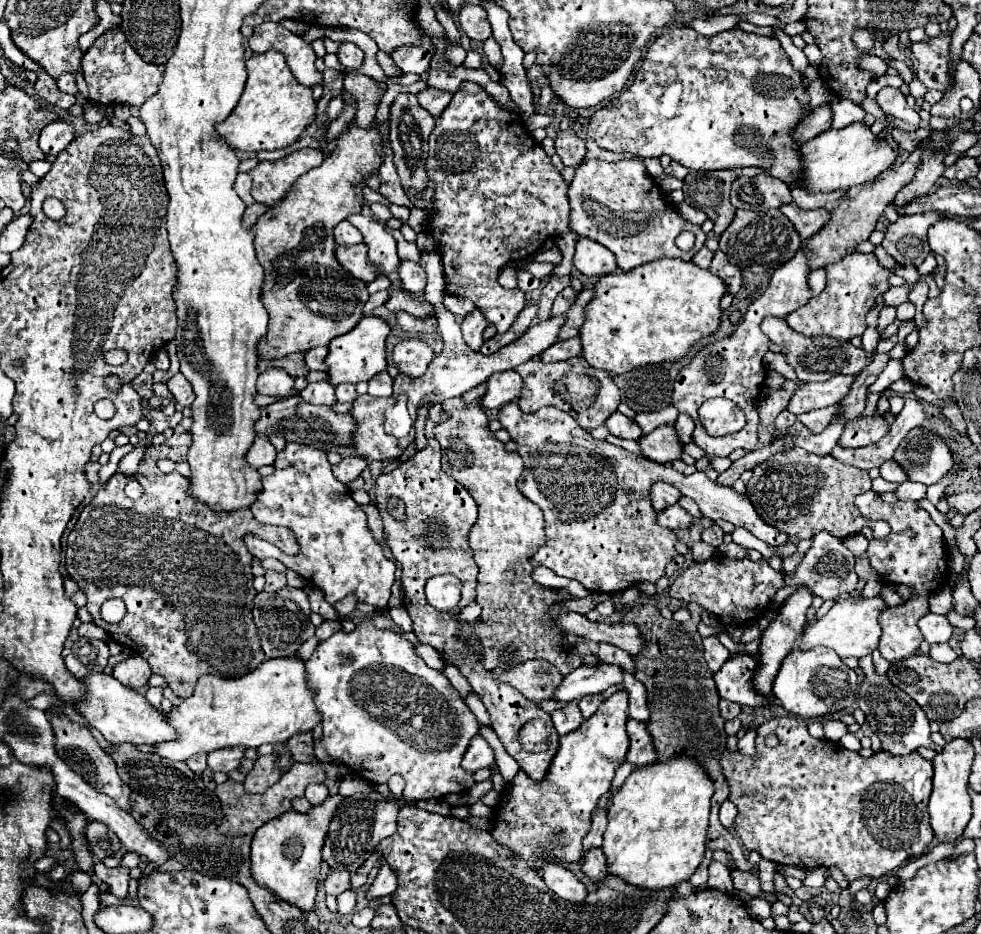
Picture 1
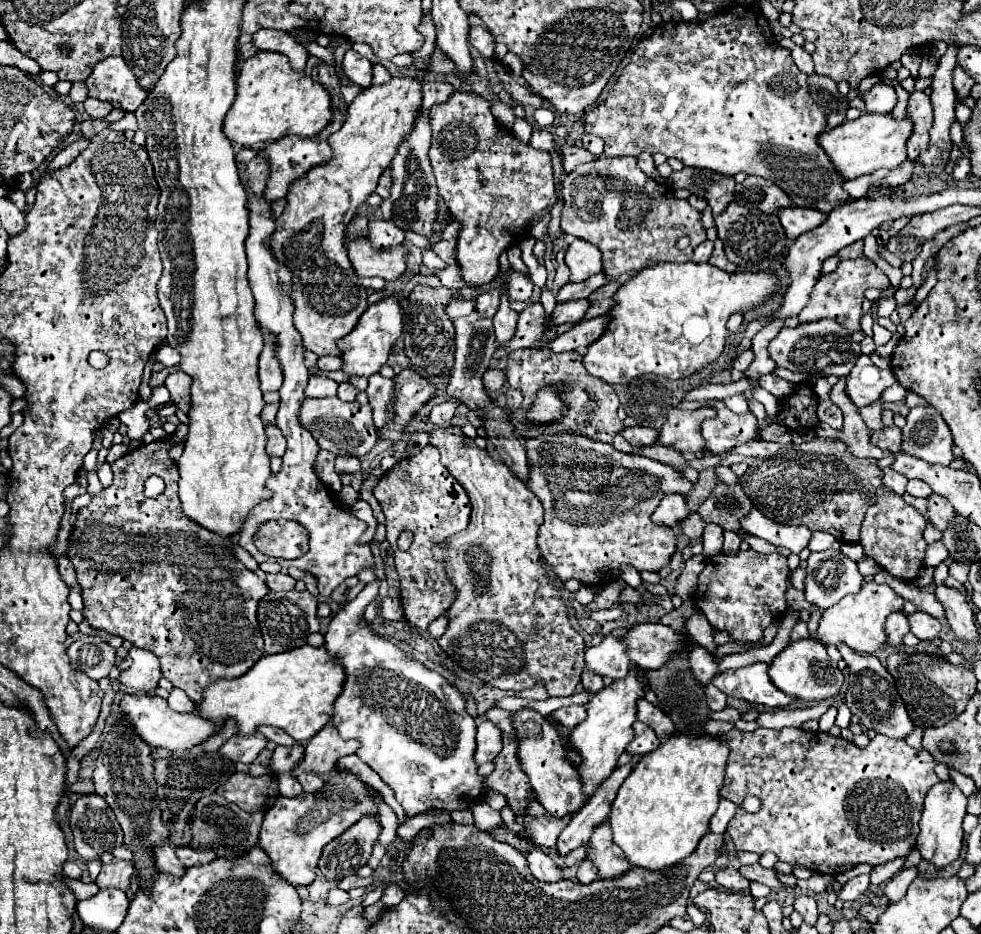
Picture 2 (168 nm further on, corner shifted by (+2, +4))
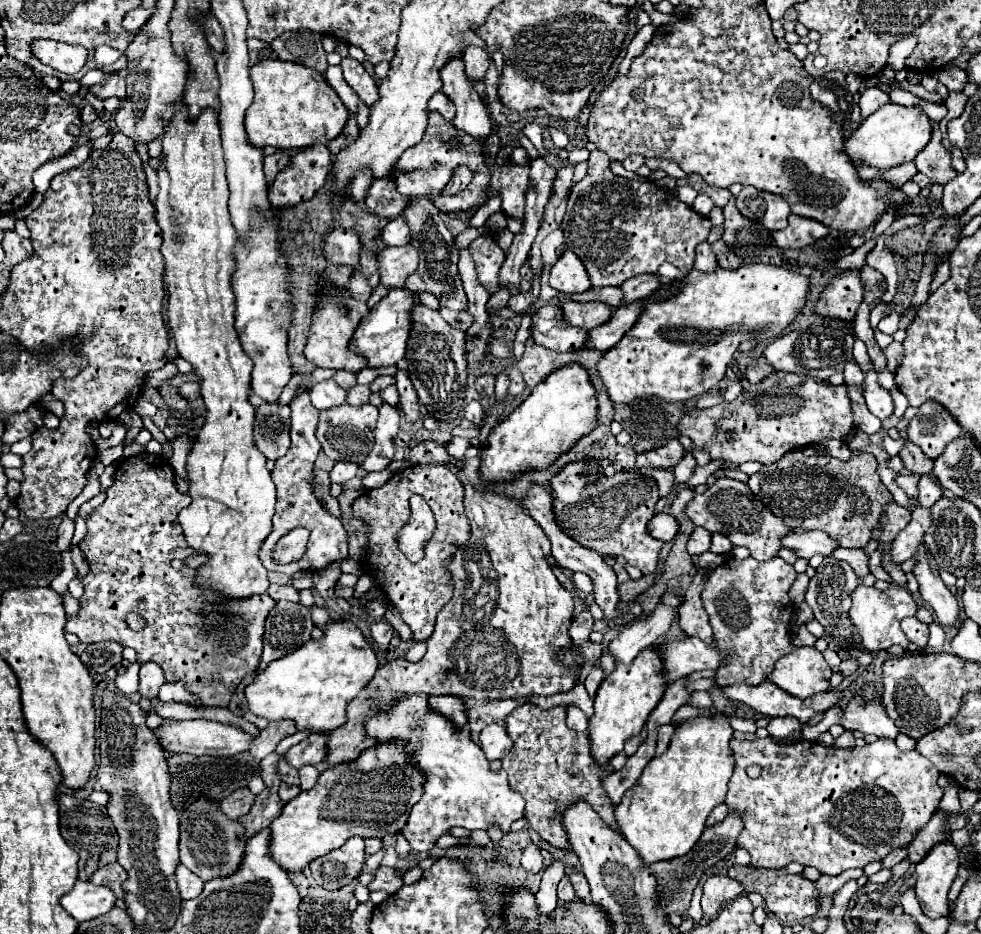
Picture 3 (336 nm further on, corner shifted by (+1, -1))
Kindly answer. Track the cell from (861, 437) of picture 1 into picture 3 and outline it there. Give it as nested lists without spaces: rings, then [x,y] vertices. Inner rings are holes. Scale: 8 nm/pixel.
[[[910,440],[904,442],[900,454],[898,454],[904,462],[904,468],[914,472],[914,474],[930,474],[932,472],[932,460],[928,460],[924,456],[924,452],[920,452],[920,448],[916,448],[916,444],[912,444]]]

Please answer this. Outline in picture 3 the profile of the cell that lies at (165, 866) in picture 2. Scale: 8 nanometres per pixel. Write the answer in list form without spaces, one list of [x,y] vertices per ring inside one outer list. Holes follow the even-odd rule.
[[[178,864],[178,868],[176,868],[176,882],[178,882],[178,892],[180,892],[182,900],[196,898],[204,886],[204,882],[200,878],[196,878],[196,874],[190,872],[188,868],[184,868],[182,864]]]

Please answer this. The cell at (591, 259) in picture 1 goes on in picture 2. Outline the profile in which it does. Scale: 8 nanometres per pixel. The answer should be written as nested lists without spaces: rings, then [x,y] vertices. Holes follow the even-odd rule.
[[[575,239],[565,253],[565,265],[571,271],[569,283],[587,281],[591,275],[601,273],[601,251],[583,239]]]

